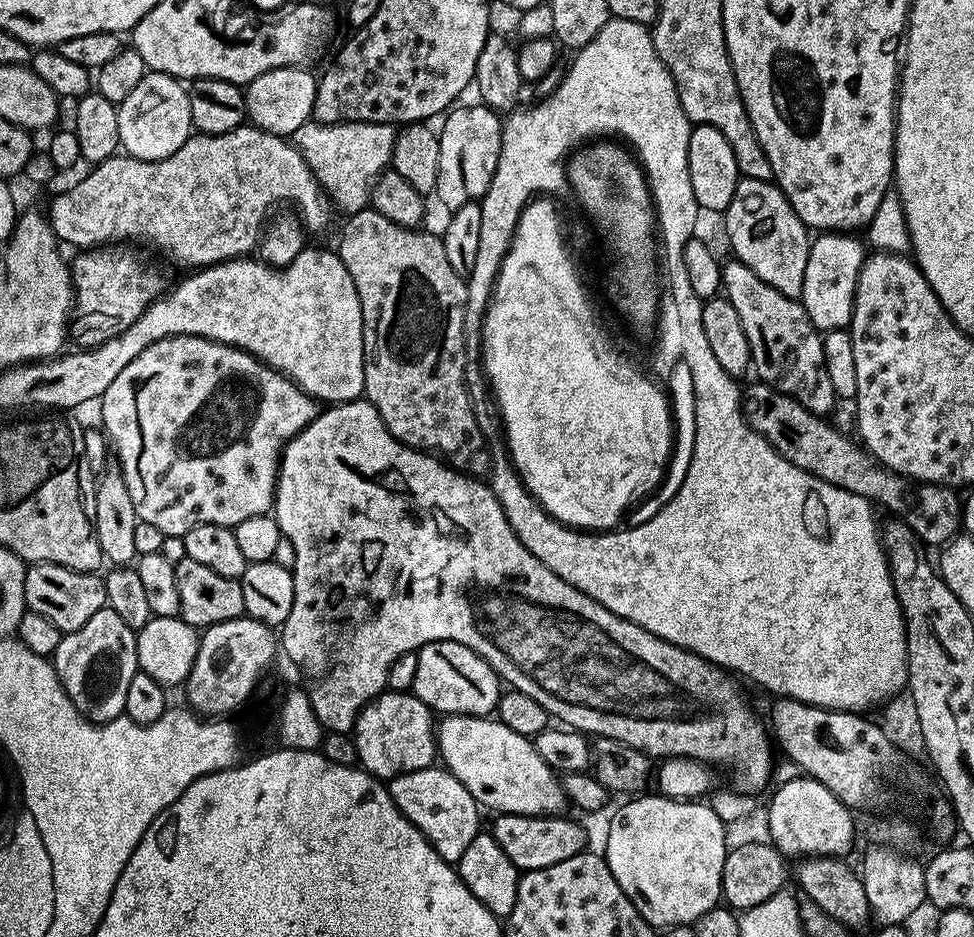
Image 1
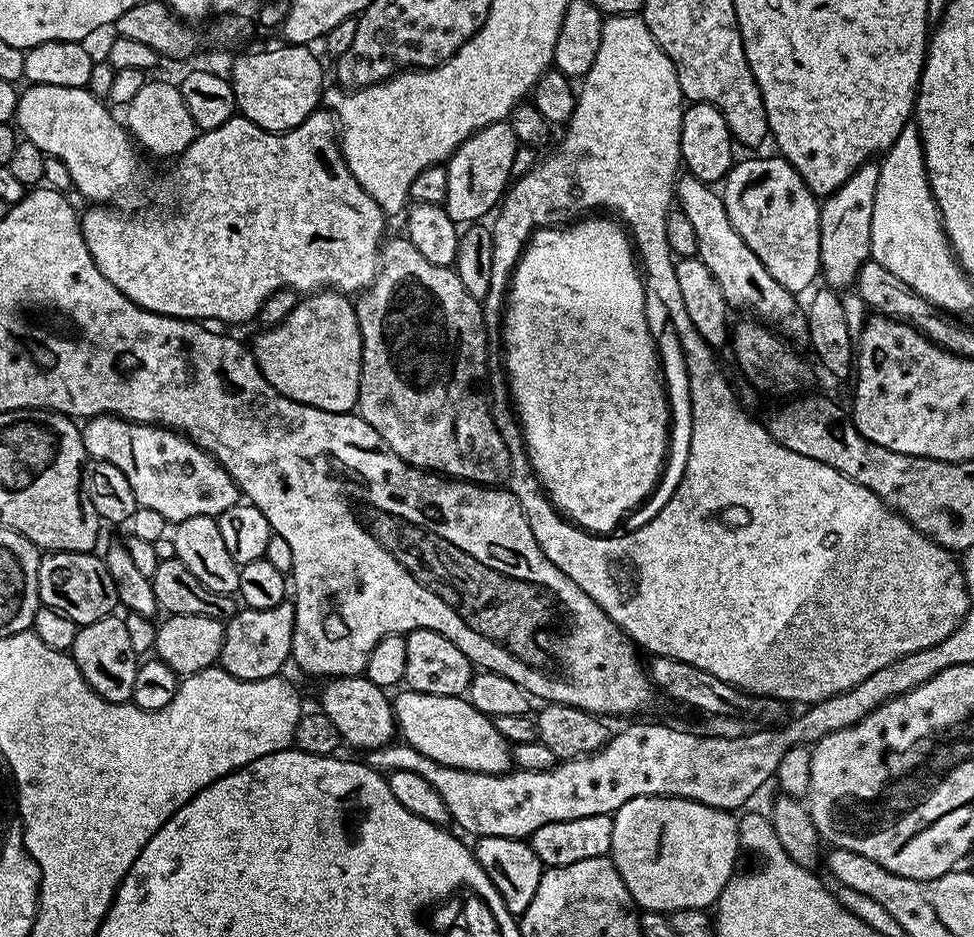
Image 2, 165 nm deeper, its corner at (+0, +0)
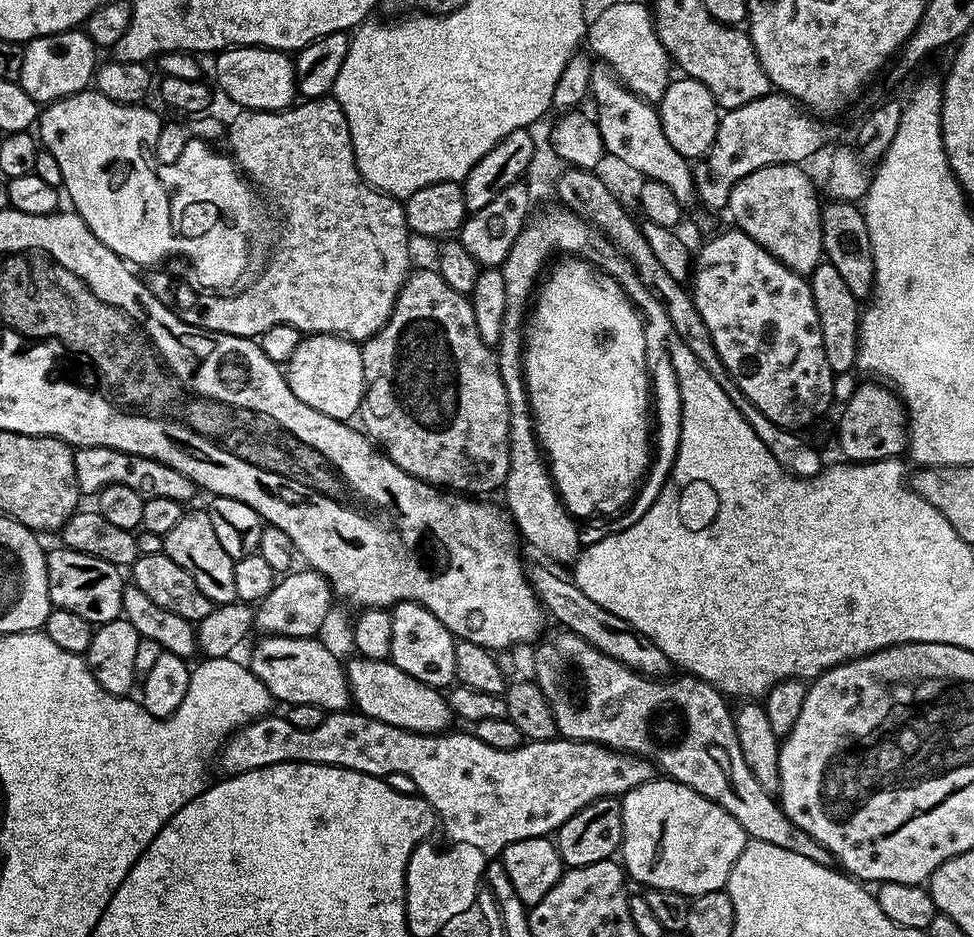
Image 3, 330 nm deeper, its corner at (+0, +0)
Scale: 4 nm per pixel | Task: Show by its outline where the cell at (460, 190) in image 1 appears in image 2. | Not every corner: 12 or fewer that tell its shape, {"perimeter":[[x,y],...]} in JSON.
{"perimeter":[[486,126],[446,161],[442,205],[480,222],[513,179],[516,135]]}

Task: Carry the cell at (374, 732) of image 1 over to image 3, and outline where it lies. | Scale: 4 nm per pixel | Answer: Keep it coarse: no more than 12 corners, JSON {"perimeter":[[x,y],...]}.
{"perimeter":[[270,636],[252,673],[277,701],[350,704],[345,665],[310,636]]}

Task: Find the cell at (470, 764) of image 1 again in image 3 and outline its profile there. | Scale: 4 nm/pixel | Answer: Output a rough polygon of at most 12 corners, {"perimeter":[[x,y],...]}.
{"perimeter":[[390,662],[348,664],[359,711],[412,732],[453,723],[447,695]]}

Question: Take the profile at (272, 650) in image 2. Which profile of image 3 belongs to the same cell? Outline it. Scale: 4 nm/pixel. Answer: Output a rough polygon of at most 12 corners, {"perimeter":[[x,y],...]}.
{"perimeter":[[311,570],[281,575],[255,605],[270,636],[310,636],[334,593]]}

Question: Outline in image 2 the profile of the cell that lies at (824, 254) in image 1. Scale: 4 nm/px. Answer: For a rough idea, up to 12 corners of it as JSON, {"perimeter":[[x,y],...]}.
{"perimeter":[[880,165],[856,168],[820,206],[820,270],[851,289],[870,260]]}

